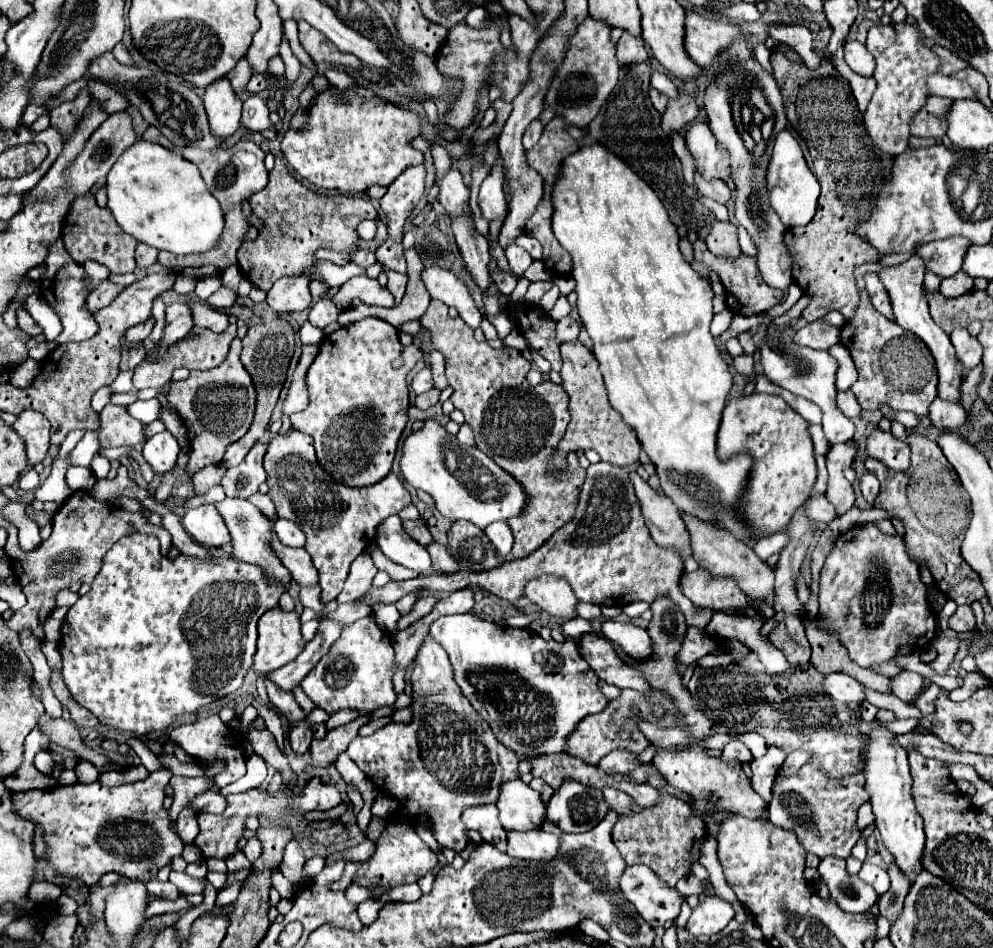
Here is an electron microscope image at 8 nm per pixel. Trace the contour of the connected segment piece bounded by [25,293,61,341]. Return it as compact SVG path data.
M37 293L29 295L25 301L25 309L43 329L47 341L55 341L61 335L61 321L57 319L57 313L51 311L51 307L45 303L45 299L41 299L41 295Z

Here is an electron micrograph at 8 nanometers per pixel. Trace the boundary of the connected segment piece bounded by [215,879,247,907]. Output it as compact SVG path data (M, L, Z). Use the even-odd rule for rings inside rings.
M233 881L231 885L227 885L227 887L223 887L219 893L217 893L217 901L215 901L215 905L217 907L225 907L225 905L229 905L229 903L233 903L237 897L239 897L239 893L241 893L241 889L243 889L243 885L245 885L247 881Z

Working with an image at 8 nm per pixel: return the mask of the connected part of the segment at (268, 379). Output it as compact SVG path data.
M277 317L269 323L251 325L247 335L242 339L242 345L241 362L245 365L245 369L249 371L249 375L253 377L253 383L257 387L257 411L255 411L253 427L247 431L247 435L241 437L237 443L231 443L227 447L227 453L225 453L225 459L223 459L225 467L239 465L245 459L245 455L251 451L251 447L265 435L271 413L273 413L277 399L279 399L279 393L283 389L283 381L285 381L285 375L287 375L287 369L289 369L289 361L291 361L293 351L295 351L295 331L285 317Z

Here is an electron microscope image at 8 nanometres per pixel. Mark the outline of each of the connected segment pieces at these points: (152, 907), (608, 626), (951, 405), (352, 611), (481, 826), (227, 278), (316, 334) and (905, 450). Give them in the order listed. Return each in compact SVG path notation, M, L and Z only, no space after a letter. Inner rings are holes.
M155 895L149 897L149 907L147 907L147 915L161 915L161 913L173 913L173 911L181 911L181 909L189 909L191 905L185 901L185 897L179 897L177 901L165 901L165 899L157 899Z
M607 619L603 621L601 631L611 643L617 643L633 659L645 659L651 655L651 639L647 631L633 623L619 623Z
M935 399L931 403L931 411L929 411L931 423L937 429L957 429L959 425L963 425L967 421L967 411L961 407L959 401L947 401L947 399Z
M343 603L343 605L337 607L335 613L327 615L327 617L337 619L337 621L341 621L343 625L349 625L349 623L353 623L353 621L369 615L369 613L371 613L371 607L365 607L365 605L359 605L359 603Z
M475 805L465 807L461 813L461 821L467 829L475 829L481 833L483 841L493 843L499 851L505 851L505 835L507 831L501 827L497 819L495 805Z
M229 265L227 267L227 271L223 271L223 285L227 285L227 287L231 287L231 289L235 289L237 291L237 283L241 281L241 271L239 271L239 267L237 265Z
M305 321L303 327L301 327L301 331L299 331L299 337L301 337L303 345L307 345L307 343L321 343L323 331L317 329L317 327L313 327L309 321Z
M873 429L867 437L867 455L881 461L887 469L907 471L911 465L911 449L909 445L897 441L891 433L881 429Z

